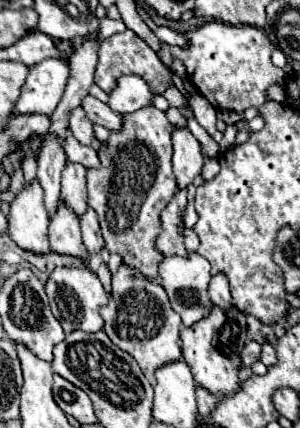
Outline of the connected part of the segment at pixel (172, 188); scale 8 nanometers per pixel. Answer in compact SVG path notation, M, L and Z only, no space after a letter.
M147 105L145 109L141 109L137 113L129 113L129 117L121 115L121 119L125 121L125 125L121 125L121 129L117 133L109 131L109 139L97 151L101 167L87 169L89 207L93 207L99 215L99 223L101 223L101 231L103 231L107 249L111 253L119 253L123 257L123 263L135 267L145 277L155 279L157 265L163 259L163 255L157 253L157 249L155 249L155 237L161 231L159 213L177 191L177 181L173 181L173 167L171 167L173 125L165 117L165 113L157 111L153 105Z

